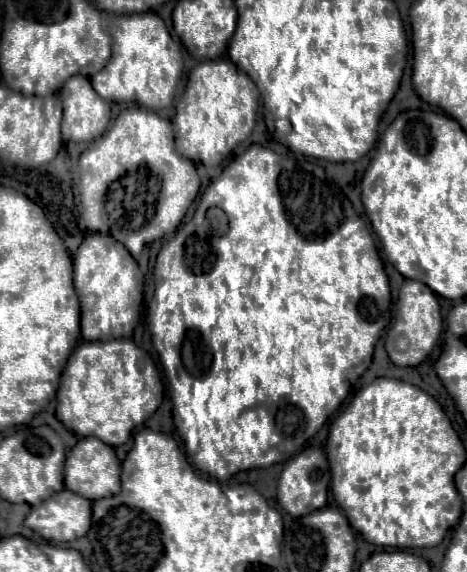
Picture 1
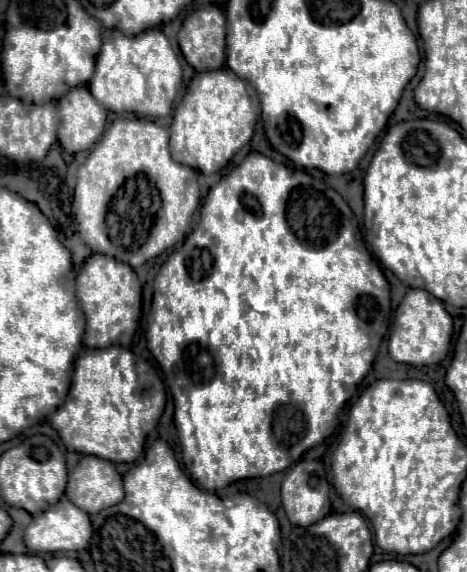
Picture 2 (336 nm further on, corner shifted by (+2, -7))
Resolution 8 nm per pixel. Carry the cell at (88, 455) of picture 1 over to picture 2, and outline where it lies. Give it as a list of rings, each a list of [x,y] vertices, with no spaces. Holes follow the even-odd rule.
[[[85,455],[69,473],[65,495],[79,509],[85,509],[89,515],[99,513],[109,505],[121,503],[121,475],[117,473],[111,461]]]

